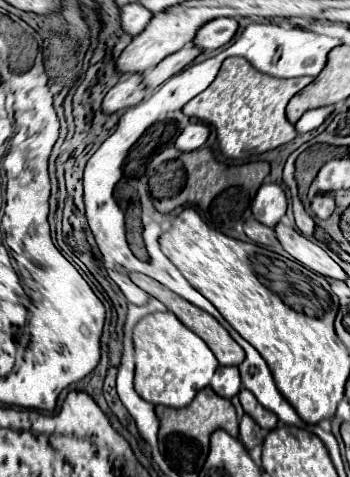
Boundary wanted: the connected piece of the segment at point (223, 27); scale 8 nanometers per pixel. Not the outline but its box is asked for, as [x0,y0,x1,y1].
[194,18,238,51]

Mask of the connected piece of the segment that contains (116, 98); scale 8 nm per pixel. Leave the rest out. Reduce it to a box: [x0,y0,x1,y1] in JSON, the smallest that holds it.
[102,73,146,113]

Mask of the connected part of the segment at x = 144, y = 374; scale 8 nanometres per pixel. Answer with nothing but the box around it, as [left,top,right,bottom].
[134,313,218,407]

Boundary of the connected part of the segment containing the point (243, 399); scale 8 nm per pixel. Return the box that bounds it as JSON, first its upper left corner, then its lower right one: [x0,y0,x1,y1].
[238,389,278,431]

